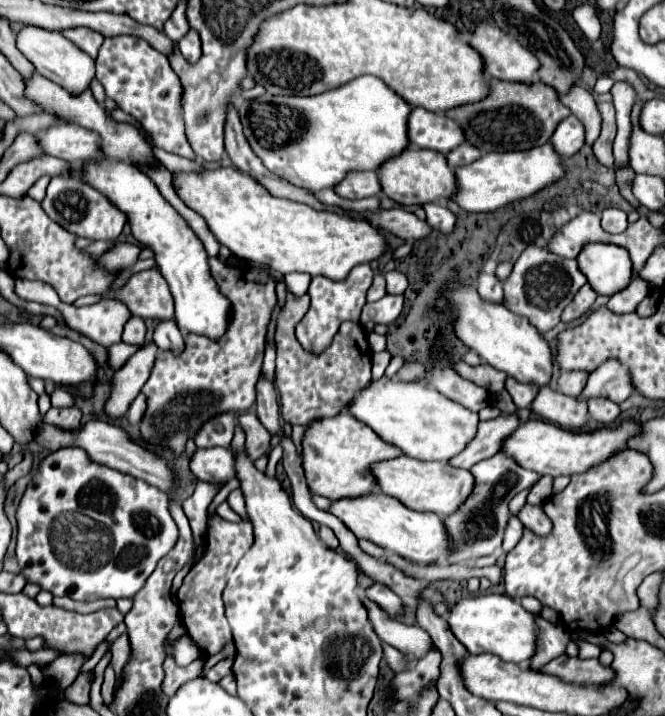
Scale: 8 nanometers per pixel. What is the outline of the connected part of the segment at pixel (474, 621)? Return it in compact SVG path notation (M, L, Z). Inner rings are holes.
M480 595L472 599L458 601L450 615L448 623L456 639L474 655L478 653L494 653L502 661L510 663L528 663L538 651L538 613L526 611L518 601L508 595Z

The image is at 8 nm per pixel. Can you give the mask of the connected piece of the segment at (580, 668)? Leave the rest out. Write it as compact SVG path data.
M560 655L558 659L552 659L550 663L542 665L538 669L540 673L546 675L554 675L558 679L562 679L564 683L588 683L588 685L598 685L598 683L606 683L608 679L612 679L614 671L610 667L602 667L598 663L598 659L578 659L578 657L568 657Z

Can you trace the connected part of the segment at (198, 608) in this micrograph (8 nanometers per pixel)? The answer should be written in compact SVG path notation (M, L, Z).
M216 513L208 517L204 555L192 565L178 591L182 621L188 629L188 635L192 635L196 645L207 656L219 653L226 643L232 641L232 629L224 615L222 591L227 586L228 572L236 568L237 563L246 555L246 551L252 547L252 543L254 543L254 533L250 521L242 519L238 523L230 523Z

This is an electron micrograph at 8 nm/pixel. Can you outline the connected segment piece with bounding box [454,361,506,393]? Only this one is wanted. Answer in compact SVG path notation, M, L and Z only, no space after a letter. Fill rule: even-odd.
M458 361L456 367L454 367L462 377L474 381L476 385L488 389L490 393L496 393L496 391L502 391L504 389L504 379L506 379L506 373L490 367L490 365L478 365L478 367L470 367L466 365L464 361Z

